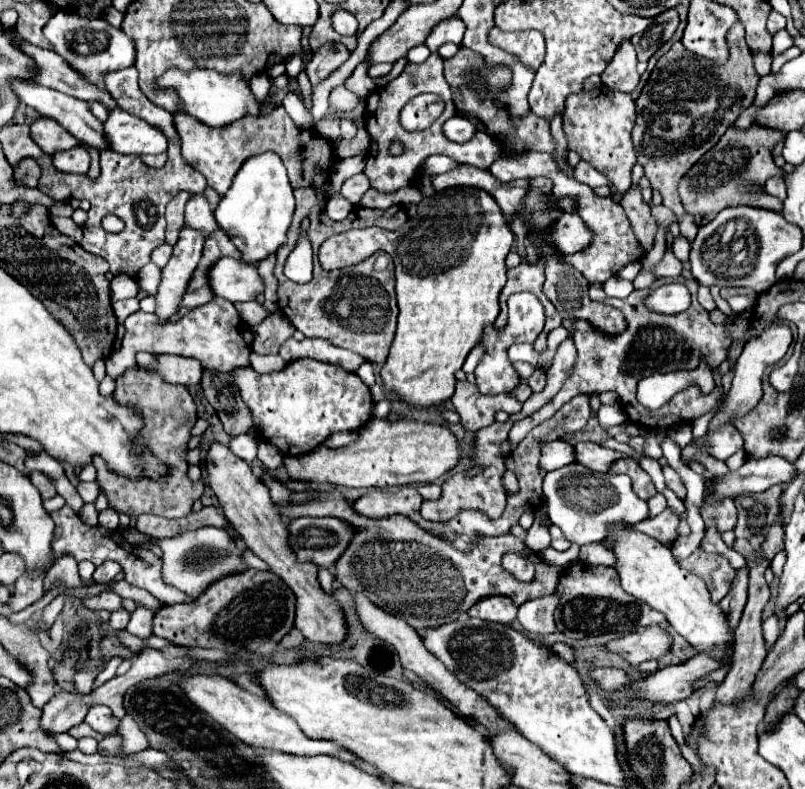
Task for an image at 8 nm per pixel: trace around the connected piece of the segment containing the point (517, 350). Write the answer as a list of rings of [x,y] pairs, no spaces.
[[[522,343],[522,345],[512,345],[512,349],[508,349],[508,357],[510,361],[526,361],[536,369],[544,369],[548,371],[552,365],[552,359],[542,359],[542,353],[530,349],[530,345]]]

